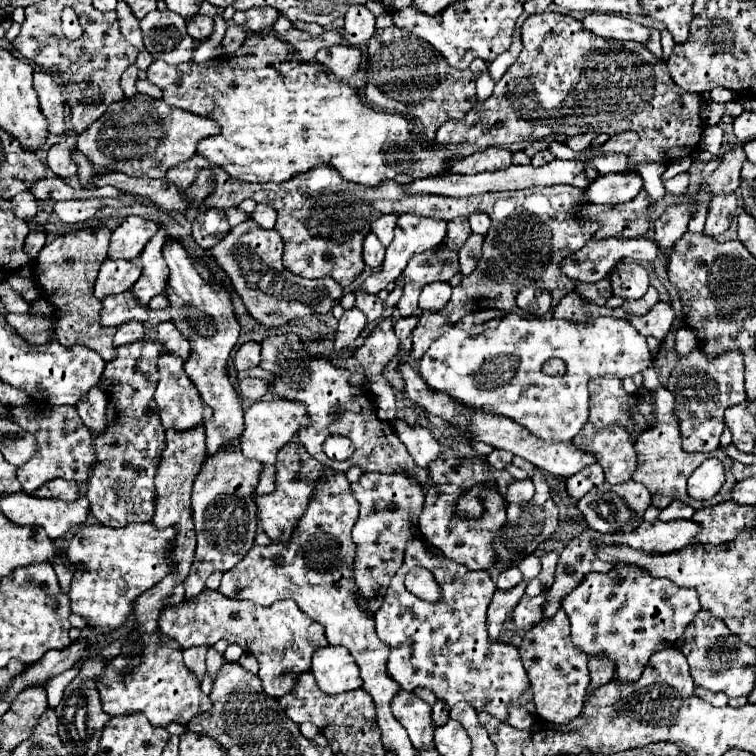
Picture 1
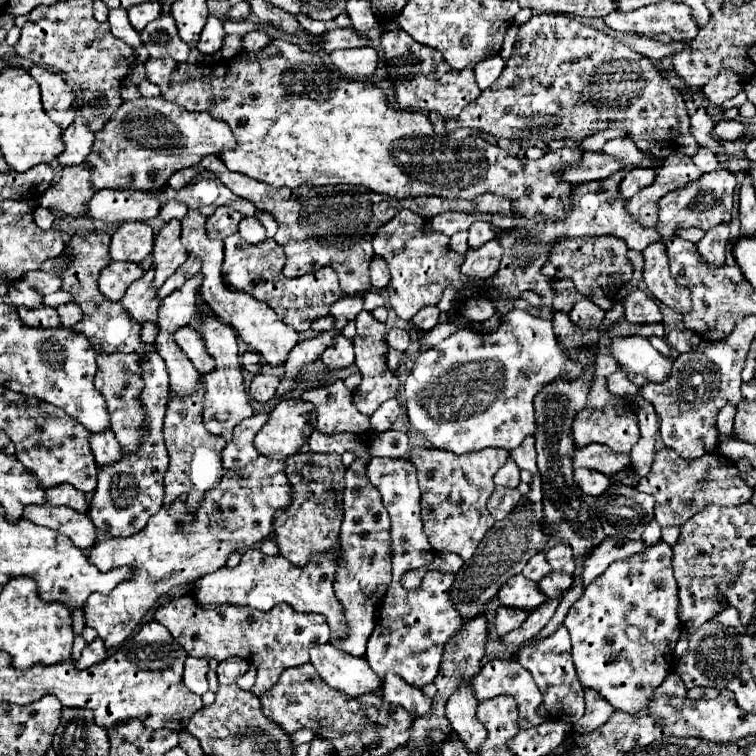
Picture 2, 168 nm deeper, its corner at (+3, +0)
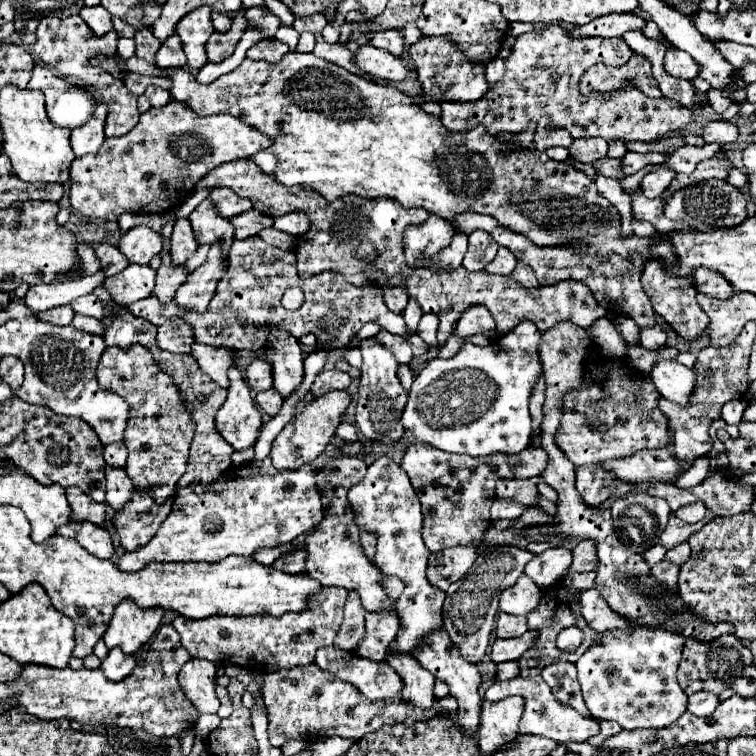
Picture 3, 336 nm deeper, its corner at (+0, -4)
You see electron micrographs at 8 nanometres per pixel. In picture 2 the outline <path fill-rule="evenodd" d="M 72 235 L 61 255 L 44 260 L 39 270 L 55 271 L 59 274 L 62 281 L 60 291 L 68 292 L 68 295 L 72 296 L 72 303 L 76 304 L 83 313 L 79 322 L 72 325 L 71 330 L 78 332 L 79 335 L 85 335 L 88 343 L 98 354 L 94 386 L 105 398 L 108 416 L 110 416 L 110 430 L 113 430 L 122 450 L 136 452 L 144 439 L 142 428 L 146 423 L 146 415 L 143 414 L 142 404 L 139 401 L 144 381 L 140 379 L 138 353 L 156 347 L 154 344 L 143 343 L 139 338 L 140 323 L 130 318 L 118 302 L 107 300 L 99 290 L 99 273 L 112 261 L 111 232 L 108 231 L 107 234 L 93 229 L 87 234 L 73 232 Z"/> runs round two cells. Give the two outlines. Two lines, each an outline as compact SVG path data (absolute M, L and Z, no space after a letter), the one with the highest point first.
M73 232L73 236L65 244L61 255L44 260L39 270L43 272L55 271L59 274L62 285L60 291L68 292L72 296L72 303L80 308L83 316L79 322L72 325L71 330L85 335L96 354L101 353L141 353L145 350L156 349L154 344L143 343L139 338L140 323L128 316L118 302L107 300L98 287L98 277L101 270L111 263L110 243L111 232L92 232L80 234Z
M101 353L96 359L97 370L94 386L105 398L108 416L110 416L110 430L113 430L117 442L122 450L136 452L144 439L142 428L146 423L142 404L139 401L140 393L144 388L144 381L140 379L138 353Z

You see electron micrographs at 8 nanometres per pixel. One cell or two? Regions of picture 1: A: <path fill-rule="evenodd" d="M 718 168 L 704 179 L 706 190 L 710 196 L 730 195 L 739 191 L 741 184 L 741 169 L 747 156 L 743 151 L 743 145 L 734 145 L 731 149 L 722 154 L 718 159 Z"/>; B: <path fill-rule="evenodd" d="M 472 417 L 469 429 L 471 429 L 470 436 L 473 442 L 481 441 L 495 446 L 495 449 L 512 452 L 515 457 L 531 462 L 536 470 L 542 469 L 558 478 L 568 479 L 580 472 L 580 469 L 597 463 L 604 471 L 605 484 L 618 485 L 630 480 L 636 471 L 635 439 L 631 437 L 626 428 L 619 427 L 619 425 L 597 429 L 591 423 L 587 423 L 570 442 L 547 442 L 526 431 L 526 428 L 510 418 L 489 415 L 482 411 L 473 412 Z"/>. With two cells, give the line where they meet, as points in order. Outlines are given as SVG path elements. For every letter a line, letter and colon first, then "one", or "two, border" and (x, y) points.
A: one
B: two, border (570, 442), (579, 449), (589, 451), (597, 462)

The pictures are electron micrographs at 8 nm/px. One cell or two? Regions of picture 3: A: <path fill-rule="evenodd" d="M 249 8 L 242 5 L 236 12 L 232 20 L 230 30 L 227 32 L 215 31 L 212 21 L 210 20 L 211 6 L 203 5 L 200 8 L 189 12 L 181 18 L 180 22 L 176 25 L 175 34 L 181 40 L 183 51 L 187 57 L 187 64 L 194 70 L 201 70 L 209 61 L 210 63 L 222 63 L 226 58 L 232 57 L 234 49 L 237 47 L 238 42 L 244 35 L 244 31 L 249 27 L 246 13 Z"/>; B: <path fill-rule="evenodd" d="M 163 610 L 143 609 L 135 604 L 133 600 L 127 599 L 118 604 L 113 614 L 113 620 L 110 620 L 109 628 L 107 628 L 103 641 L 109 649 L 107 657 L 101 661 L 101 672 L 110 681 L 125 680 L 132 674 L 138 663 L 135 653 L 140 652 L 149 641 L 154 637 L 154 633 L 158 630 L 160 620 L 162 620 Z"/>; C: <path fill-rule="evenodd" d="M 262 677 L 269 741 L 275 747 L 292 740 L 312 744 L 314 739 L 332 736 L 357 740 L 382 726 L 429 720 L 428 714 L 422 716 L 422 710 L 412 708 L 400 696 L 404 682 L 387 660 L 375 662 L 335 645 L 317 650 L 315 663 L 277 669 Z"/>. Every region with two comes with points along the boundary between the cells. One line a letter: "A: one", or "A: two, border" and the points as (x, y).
A: two, border (215, 31), (205, 43), (208, 61)
B: two, border (109, 649), (119, 647), (125, 653), (134, 655)
C: two, border (315, 662), (322, 669), (331, 671), (340, 679), (351, 683), (369, 699), (399, 696)

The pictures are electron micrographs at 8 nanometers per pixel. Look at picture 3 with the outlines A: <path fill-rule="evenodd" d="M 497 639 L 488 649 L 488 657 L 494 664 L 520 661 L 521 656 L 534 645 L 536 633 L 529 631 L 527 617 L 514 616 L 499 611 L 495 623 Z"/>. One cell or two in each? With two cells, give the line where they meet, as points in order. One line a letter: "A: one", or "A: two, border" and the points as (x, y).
A: two, border (528, 631), (513, 638), (497, 638)

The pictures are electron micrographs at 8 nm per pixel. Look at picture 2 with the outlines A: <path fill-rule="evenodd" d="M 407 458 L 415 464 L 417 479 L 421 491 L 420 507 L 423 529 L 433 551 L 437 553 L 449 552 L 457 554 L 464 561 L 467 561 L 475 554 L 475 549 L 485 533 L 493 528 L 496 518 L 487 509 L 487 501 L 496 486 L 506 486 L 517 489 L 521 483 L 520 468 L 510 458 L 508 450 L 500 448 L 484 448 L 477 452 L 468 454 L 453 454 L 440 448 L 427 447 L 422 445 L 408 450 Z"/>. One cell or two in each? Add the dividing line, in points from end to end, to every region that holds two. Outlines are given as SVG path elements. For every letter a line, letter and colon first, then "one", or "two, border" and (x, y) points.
A: two, border (509, 456), (494, 473), (493, 482), (496, 485)

